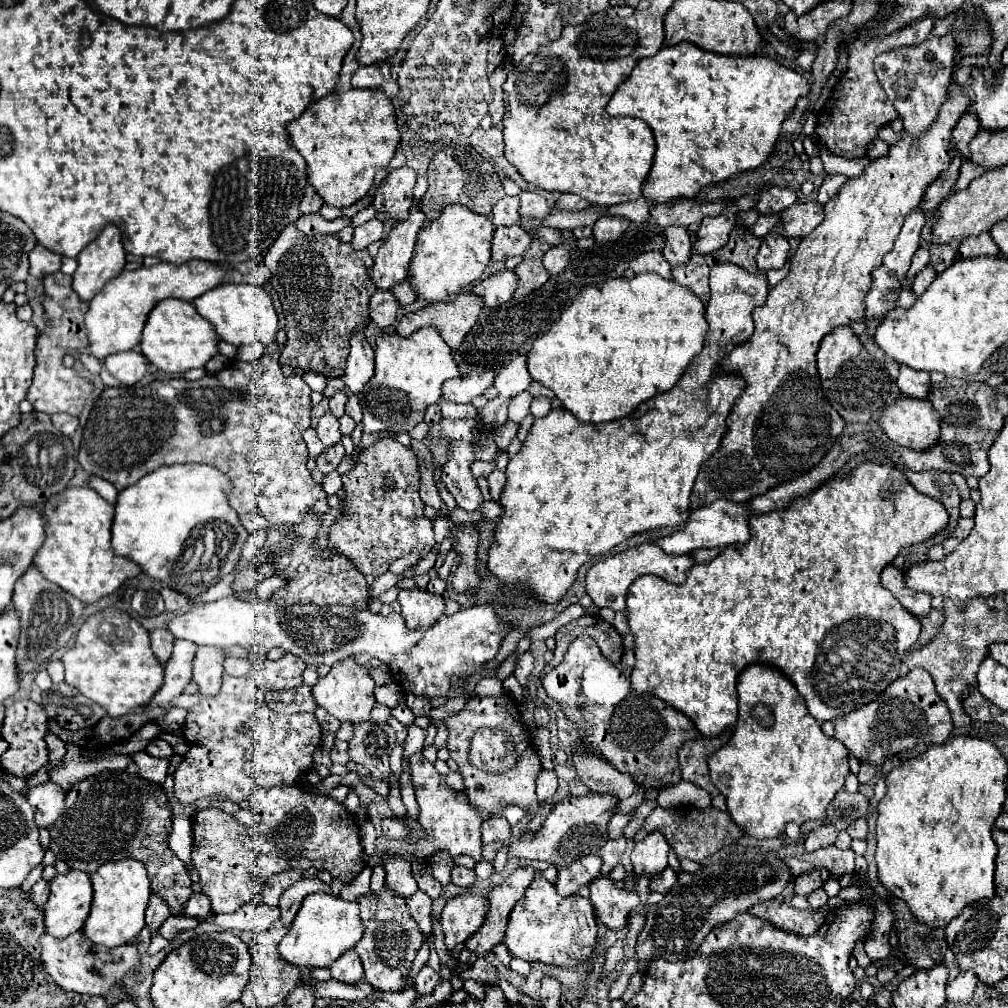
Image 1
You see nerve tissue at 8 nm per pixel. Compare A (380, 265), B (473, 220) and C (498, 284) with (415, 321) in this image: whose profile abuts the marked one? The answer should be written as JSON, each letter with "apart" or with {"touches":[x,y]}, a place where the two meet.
{"A":"apart","B":{"touches":[443,300]},"C":{"touches":[478,296]}}

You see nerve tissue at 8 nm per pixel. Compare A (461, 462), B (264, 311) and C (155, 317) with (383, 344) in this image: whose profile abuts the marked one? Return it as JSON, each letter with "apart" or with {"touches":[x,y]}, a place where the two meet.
{"A":"apart","B":"apart","C":"apart"}

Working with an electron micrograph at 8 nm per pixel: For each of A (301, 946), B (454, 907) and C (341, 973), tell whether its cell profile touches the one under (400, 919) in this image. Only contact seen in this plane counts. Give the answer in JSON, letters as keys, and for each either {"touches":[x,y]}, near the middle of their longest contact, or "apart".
{"A":{"touches":[361,924]},"B":"apart","C":{"touches":[361,962]}}

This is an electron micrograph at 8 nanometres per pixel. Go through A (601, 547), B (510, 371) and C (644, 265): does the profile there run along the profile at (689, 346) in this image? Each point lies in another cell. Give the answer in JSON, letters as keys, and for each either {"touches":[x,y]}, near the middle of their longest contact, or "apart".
{"A":{"touches":[652,396]},"B":{"touches":[527,369]},"C":{"touches":[656,275]}}

